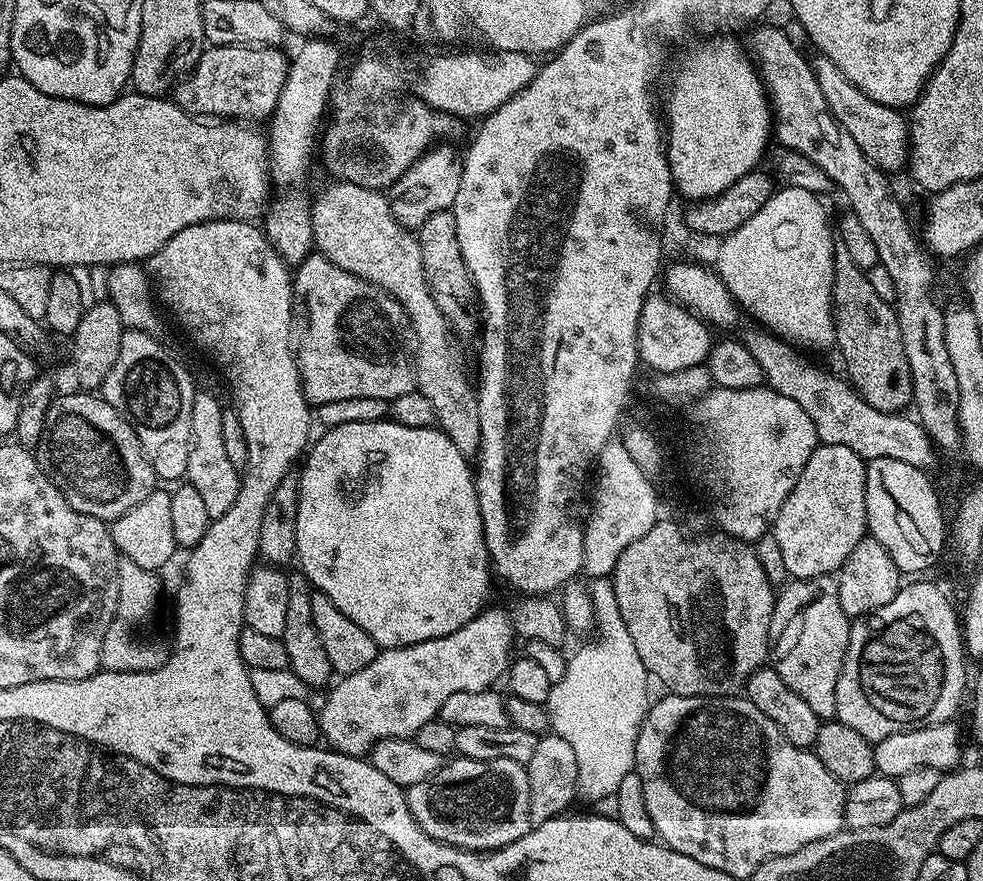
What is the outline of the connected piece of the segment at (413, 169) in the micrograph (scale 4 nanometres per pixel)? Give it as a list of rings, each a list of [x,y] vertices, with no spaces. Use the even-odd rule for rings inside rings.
[[[448,146],[429,148],[412,163],[406,174],[402,174],[402,178],[392,183],[390,189],[392,213],[402,227],[418,230],[426,222],[426,218],[430,218],[430,214],[449,211],[454,198],[458,198],[462,160],[458,152],[456,156],[454,149],[444,147]]]

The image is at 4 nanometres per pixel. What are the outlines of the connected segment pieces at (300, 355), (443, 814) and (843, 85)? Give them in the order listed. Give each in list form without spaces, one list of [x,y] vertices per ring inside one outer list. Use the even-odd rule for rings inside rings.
[[[309,254],[304,261],[295,265],[292,290],[298,297],[294,304],[294,316],[298,321],[298,347],[295,349],[296,364],[300,368],[300,381],[304,387],[304,397],[308,400],[309,405],[319,406],[326,402],[342,402],[342,398],[374,398],[375,400],[391,402],[417,387],[414,356],[410,351],[409,337],[406,335],[404,308],[388,292],[383,292],[377,284],[371,284],[368,280],[363,280],[346,270],[342,270],[342,266],[330,262],[330,258],[319,254]]]
[[[494,758],[493,760],[449,759],[447,762],[441,763],[440,769],[430,778],[426,778],[417,784],[411,784],[406,789],[406,795],[408,809],[414,818],[414,822],[418,822],[418,826],[422,826],[422,830],[426,834],[430,834],[430,838],[434,838],[440,844],[449,844],[455,848],[465,848],[467,852],[495,852],[498,848],[505,848],[510,842],[518,842],[518,838],[522,838],[527,832],[532,831],[534,827],[530,818],[530,790],[528,789],[527,767],[506,758]]]
[[[817,55],[815,59],[814,67],[822,98],[826,98],[830,114],[844,129],[844,133],[854,138],[854,142],[858,142],[864,157],[885,174],[893,174],[892,172],[898,171],[903,164],[905,167],[910,160],[910,124],[905,113],[882,102],[874,102],[874,98],[862,94],[862,90],[850,83],[830,58]]]

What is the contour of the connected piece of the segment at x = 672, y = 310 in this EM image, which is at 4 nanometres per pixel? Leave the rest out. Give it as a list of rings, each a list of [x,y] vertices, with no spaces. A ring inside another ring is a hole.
[[[649,294],[644,300],[642,314],[638,322],[636,347],[643,367],[645,364],[646,367],[653,368],[653,373],[656,374],[701,367],[701,365],[707,361],[708,351],[712,349],[714,343],[714,336],[711,336],[713,333],[710,331],[709,325],[705,324],[700,317],[695,316],[693,312],[689,312],[687,308],[683,308],[683,306],[681,306],[677,300],[672,299],[671,296],[667,294],[656,295],[657,294]]]

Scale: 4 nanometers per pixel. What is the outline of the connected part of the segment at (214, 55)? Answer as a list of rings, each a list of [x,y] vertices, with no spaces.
[[[217,44],[205,47],[204,53],[195,68],[175,85],[174,102],[190,116],[197,118],[231,118],[236,122],[267,121],[280,97],[282,86],[286,82],[289,57],[280,53],[276,46],[245,46],[242,44]]]

